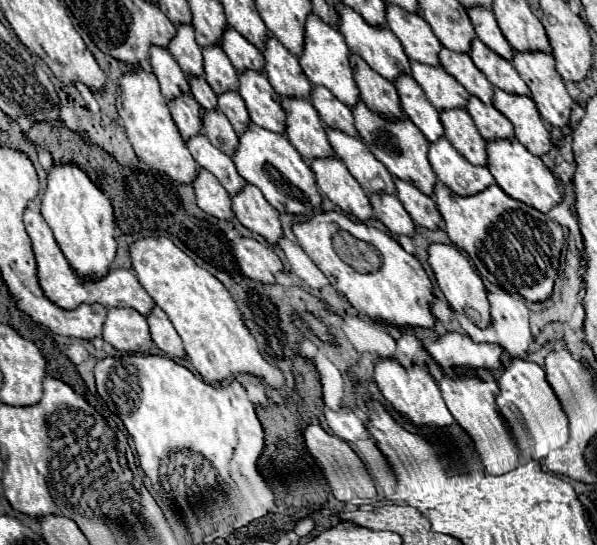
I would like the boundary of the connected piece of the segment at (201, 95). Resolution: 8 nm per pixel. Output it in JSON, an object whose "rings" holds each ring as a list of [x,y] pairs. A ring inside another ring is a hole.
{"rings":[[[187,76],[187,78],[189,78],[189,86],[191,86],[191,92],[193,92],[195,100],[197,100],[205,110],[215,108],[217,96],[215,96],[215,92],[211,90],[211,86],[207,84],[207,80],[205,80],[203,76]]]}

